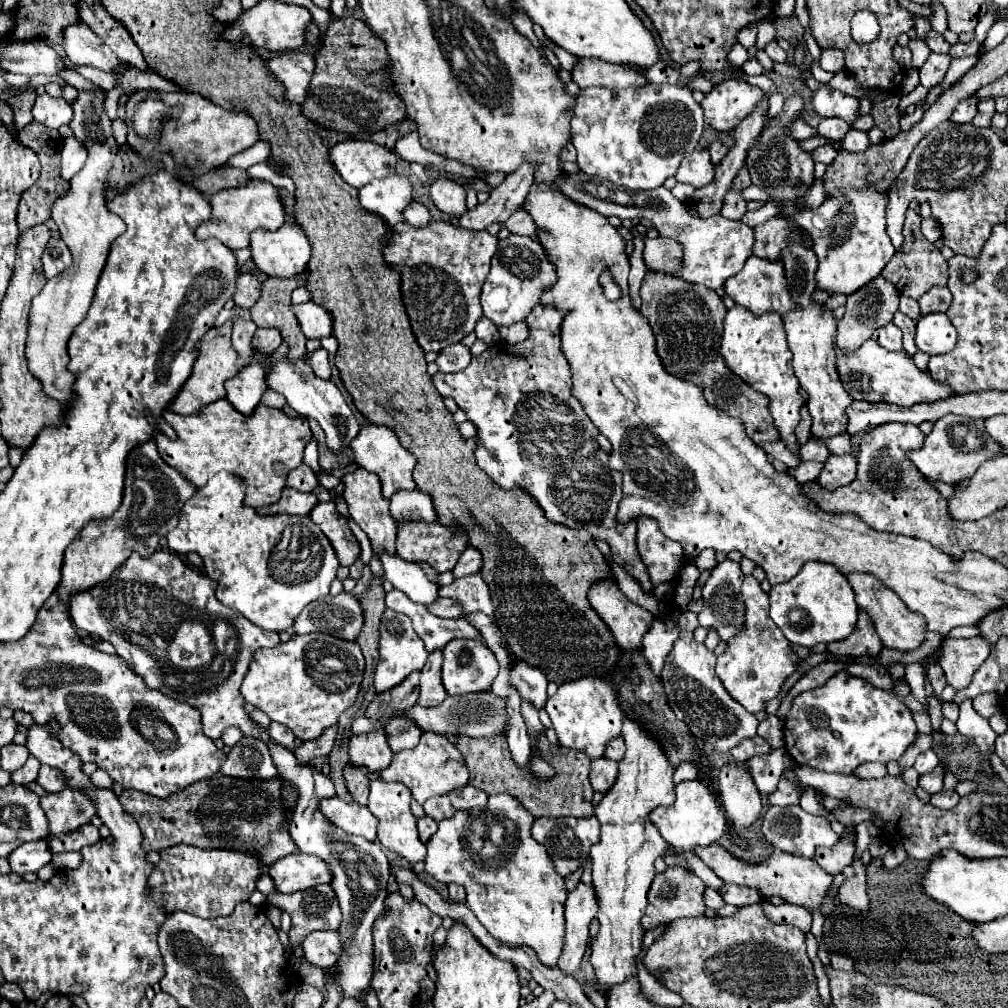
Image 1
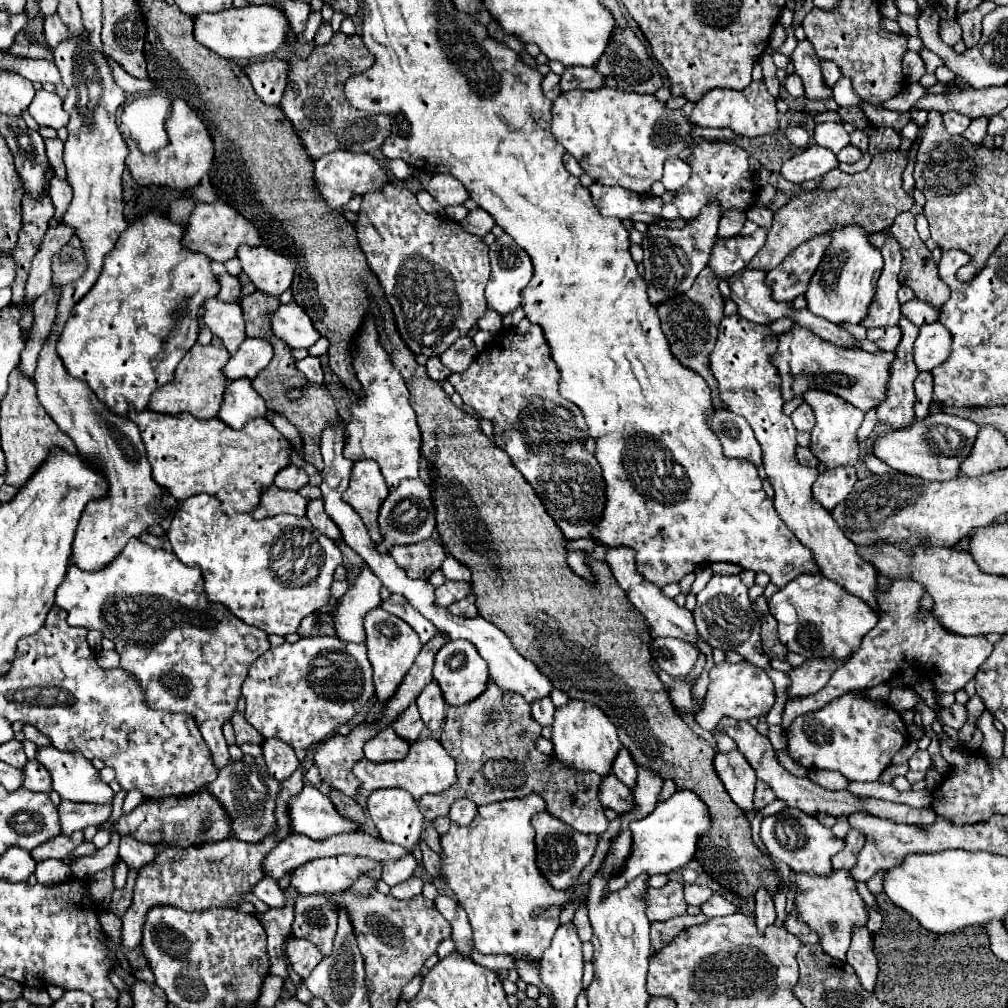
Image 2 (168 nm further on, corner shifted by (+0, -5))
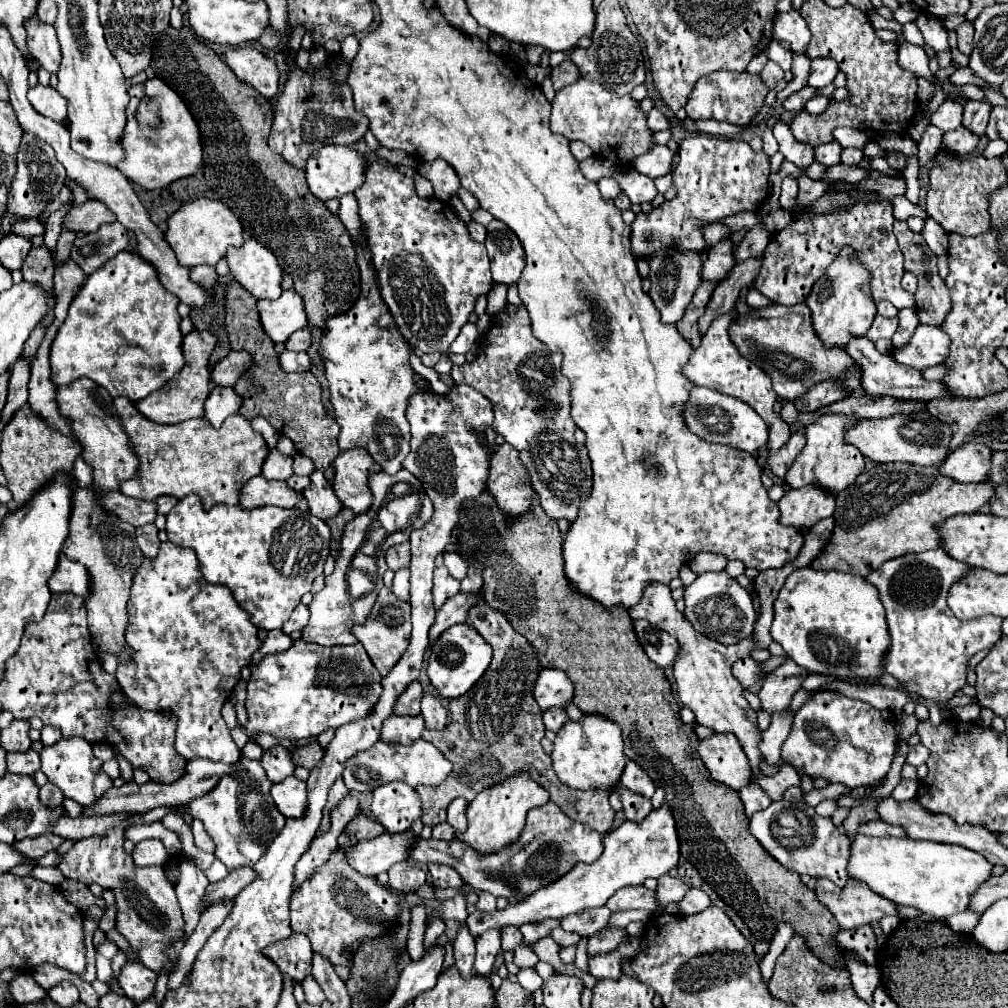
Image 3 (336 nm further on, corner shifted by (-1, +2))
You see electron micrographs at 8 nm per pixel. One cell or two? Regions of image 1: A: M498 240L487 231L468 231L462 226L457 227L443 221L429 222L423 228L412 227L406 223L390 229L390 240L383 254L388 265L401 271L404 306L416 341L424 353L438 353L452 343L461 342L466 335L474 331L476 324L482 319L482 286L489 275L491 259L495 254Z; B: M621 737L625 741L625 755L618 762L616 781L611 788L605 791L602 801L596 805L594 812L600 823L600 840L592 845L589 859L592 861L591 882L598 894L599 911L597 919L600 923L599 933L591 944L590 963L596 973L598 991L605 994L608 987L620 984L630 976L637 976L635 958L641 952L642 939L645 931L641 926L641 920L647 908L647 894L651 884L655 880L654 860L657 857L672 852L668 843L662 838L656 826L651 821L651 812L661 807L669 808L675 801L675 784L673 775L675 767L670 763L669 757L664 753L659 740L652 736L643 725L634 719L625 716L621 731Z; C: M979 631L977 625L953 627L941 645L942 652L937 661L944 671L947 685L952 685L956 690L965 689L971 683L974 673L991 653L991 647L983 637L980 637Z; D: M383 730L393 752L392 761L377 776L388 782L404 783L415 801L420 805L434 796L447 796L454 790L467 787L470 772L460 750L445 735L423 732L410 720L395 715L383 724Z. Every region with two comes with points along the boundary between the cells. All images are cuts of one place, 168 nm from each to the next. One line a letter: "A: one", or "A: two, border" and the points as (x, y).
A: one
B: one
C: two, border (979, 635), (968, 638), (947, 637)
D: two, border (423, 732), (418, 742), (412, 748), (393, 753)

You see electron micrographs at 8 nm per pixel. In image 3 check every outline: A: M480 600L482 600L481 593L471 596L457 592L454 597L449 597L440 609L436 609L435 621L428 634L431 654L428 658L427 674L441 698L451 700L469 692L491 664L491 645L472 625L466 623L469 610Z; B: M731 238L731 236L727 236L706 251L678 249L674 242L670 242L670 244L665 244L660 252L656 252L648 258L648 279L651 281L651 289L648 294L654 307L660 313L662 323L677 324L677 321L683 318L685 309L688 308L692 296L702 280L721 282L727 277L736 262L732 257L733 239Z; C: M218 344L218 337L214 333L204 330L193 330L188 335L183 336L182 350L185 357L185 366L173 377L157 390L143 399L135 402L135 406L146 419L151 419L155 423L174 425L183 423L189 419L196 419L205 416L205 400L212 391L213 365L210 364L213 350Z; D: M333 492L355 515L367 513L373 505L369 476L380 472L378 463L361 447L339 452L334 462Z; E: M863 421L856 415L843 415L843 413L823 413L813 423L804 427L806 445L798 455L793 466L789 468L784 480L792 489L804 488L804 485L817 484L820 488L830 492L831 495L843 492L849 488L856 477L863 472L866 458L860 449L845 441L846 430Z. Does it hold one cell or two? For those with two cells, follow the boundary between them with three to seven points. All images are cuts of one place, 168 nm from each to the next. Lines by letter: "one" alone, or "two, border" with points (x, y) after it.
A: two, border (465, 622), (453, 624), (429, 646)
B: two, border (705, 251), (700, 273), (702, 279)
C: one
D: one
E: one

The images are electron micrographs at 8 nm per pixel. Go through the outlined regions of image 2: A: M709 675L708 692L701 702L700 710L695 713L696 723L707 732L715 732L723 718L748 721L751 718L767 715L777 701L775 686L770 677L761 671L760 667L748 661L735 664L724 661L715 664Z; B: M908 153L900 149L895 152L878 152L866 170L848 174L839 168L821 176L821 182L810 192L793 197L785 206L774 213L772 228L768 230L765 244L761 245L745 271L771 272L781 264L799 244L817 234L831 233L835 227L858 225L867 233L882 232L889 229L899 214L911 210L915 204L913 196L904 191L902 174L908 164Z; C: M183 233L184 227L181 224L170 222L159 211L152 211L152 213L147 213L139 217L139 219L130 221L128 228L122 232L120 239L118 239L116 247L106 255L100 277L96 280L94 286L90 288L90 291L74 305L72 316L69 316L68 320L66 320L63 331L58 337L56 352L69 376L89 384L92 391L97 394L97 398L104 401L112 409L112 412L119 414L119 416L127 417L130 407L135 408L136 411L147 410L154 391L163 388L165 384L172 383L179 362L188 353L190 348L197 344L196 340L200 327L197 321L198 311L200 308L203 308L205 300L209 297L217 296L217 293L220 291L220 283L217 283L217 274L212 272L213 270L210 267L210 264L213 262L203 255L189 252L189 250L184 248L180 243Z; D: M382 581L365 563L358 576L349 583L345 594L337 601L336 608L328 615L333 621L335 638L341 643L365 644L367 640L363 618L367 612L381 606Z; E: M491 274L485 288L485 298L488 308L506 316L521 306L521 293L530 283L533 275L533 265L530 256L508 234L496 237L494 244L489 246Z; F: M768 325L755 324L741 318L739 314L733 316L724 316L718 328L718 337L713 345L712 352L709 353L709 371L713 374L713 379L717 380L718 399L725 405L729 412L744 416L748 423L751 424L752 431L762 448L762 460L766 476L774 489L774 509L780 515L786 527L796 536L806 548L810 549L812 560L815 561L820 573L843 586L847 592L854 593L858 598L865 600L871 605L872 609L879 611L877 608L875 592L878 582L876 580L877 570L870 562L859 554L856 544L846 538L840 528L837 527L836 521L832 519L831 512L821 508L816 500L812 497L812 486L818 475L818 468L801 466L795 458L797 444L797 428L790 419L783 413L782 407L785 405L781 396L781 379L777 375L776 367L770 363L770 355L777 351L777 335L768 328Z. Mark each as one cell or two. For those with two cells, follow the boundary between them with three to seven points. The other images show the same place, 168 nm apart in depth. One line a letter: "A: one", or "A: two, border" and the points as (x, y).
A: one
B: one
C: one
D: one
E: one
F: one

